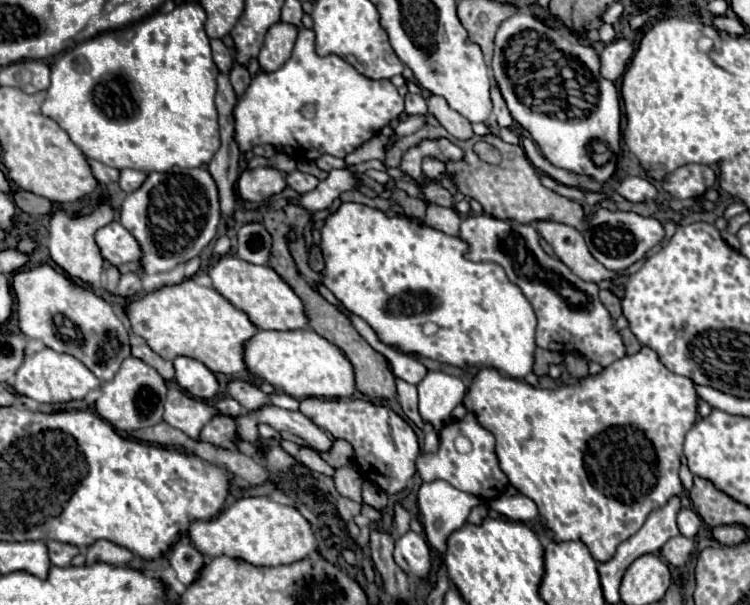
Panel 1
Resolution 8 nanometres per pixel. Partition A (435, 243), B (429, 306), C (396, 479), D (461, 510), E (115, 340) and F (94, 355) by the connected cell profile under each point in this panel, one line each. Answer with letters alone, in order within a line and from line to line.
A B
C
D
E F

